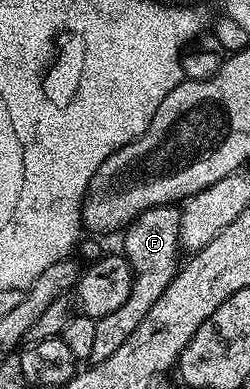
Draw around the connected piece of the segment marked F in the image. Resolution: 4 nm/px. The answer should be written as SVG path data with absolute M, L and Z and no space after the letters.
M158 205L133 219L127 226L123 237L122 256L127 258L131 264L131 270L135 273L133 287L129 291L129 299L117 311L110 315L98 318L95 326L95 338L93 342L93 355L89 358L90 364L105 363L109 355L114 355L117 350L125 344L125 339L137 331L137 326L145 315L149 315L149 310L153 308L153 303L161 299L161 291L169 287L169 283L174 279L176 273L181 268L181 230L183 227L183 214L175 205Z

